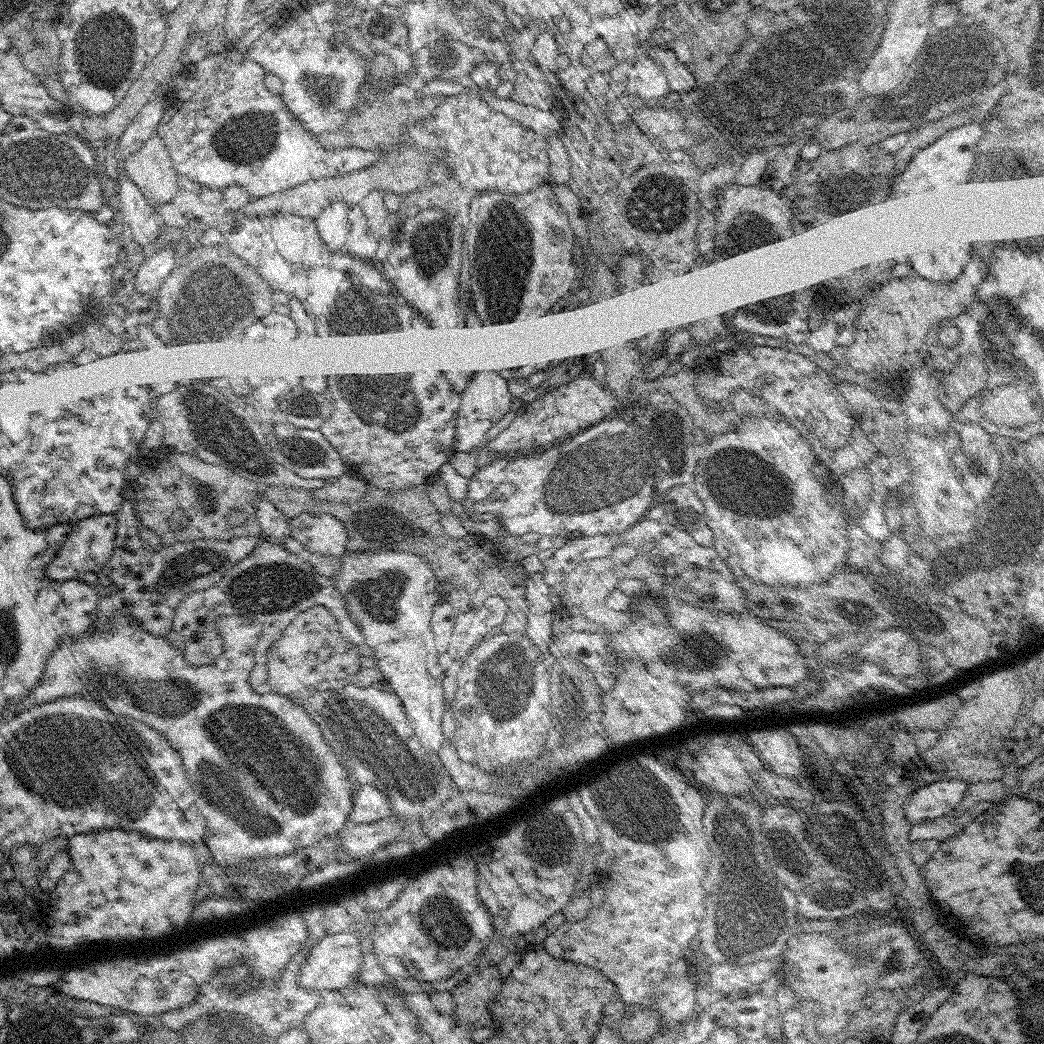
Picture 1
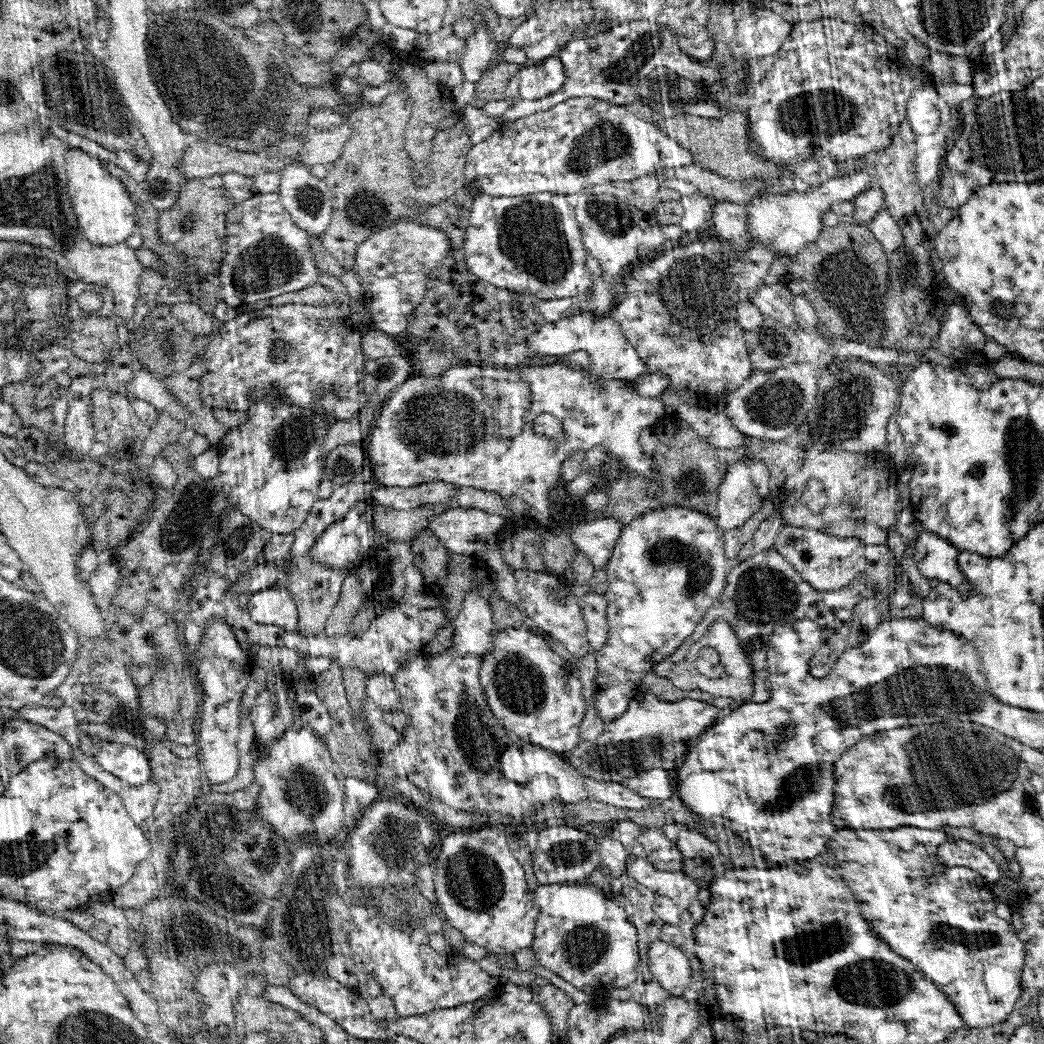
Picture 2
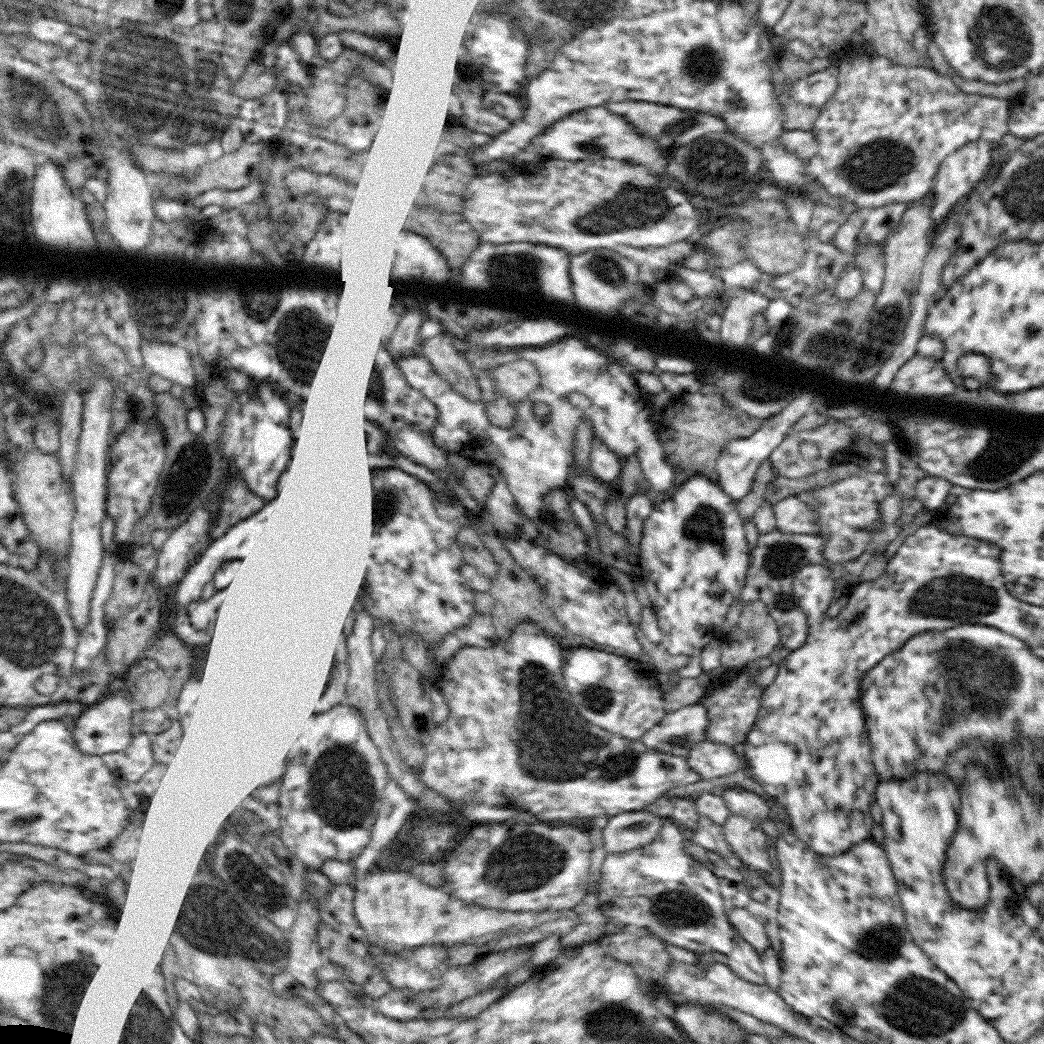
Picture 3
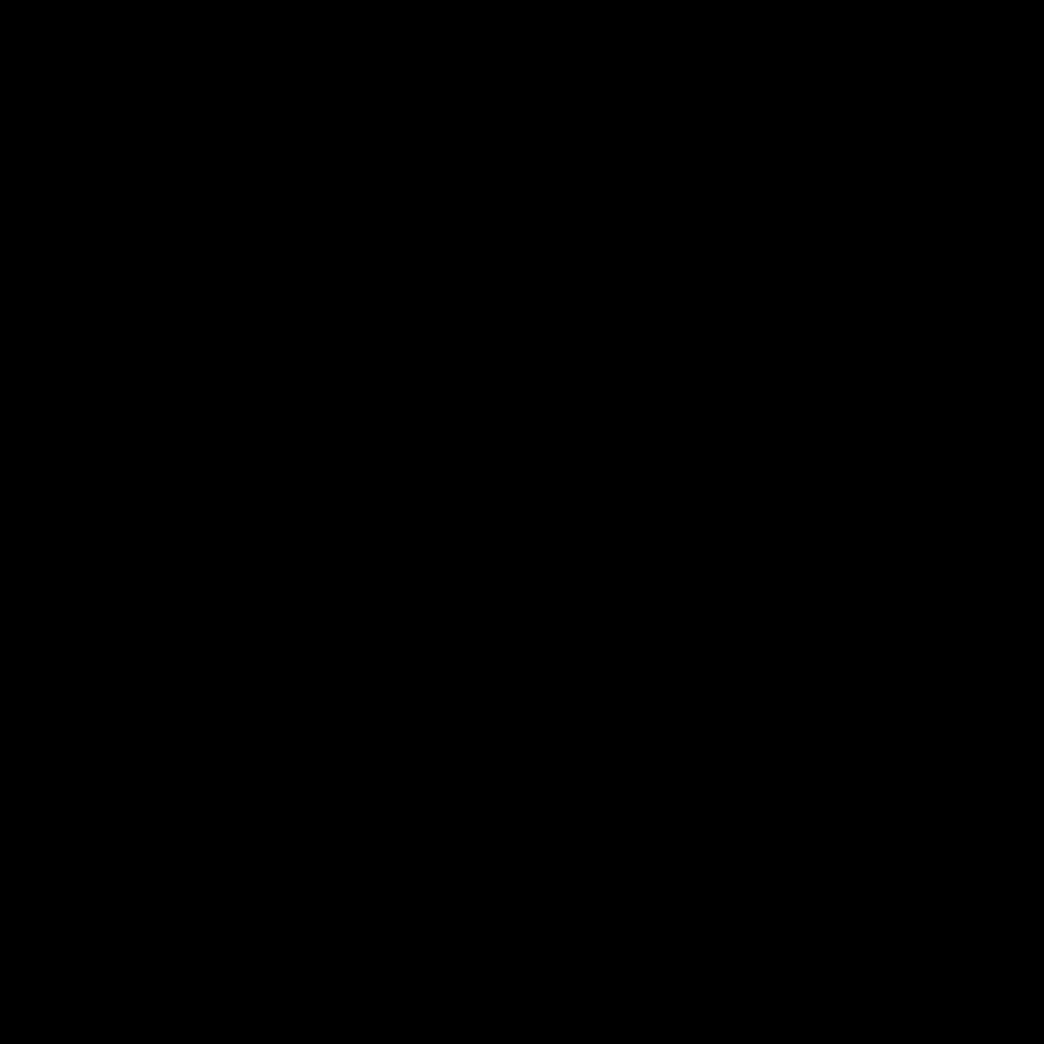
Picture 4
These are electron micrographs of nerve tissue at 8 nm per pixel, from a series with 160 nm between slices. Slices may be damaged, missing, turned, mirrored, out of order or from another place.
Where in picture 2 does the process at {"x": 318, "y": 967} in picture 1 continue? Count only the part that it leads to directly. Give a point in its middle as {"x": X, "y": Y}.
{"x": 668, "y": 963}

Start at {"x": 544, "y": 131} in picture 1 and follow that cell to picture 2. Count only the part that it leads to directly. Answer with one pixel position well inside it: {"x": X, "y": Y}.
{"x": 610, "y": 65}

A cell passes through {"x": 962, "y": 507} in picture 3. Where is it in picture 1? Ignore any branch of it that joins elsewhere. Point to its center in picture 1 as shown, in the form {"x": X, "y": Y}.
{"x": 22, "y": 618}

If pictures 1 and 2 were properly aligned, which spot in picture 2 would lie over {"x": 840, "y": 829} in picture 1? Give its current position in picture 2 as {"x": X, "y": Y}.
{"x": 220, "y": 824}

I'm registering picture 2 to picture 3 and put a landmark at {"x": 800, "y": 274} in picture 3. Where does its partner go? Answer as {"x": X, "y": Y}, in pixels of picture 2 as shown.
{"x": 793, "y": 204}

